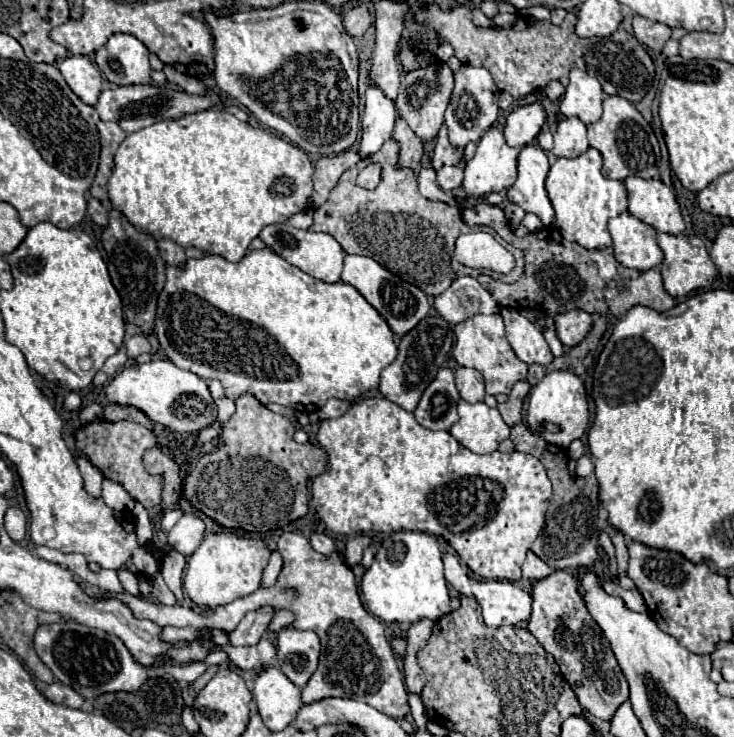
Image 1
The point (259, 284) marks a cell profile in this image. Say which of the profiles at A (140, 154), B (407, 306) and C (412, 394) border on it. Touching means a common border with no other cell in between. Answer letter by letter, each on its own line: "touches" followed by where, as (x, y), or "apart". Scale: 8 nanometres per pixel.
A: touches (225, 258)
B: touches (371, 306)
C: touches (389, 364)

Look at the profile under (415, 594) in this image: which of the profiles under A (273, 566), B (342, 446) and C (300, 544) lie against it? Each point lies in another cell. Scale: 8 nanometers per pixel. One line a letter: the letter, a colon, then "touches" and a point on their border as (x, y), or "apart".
A: apart
B: touches (414, 530)
C: touches (369, 611)

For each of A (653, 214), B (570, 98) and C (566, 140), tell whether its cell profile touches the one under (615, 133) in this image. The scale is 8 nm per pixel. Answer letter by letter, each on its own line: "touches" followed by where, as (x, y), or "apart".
A: touches (639, 176)
B: touches (601, 113)
C: touches (587, 137)

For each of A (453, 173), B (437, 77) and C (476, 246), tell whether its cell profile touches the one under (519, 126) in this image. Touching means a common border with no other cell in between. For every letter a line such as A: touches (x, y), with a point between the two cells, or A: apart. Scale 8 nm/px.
A: apart
B: apart
C: apart

